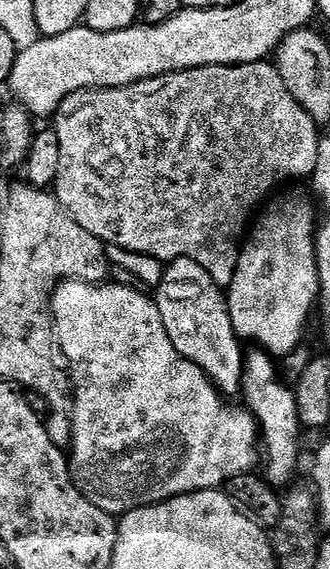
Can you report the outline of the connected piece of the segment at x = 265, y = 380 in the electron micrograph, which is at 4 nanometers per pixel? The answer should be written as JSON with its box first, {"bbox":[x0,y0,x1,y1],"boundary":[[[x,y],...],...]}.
{"bbox":[240,349,303,489],"boundary":[[[253,349],[244,356],[240,392],[244,406],[256,421],[261,455],[265,457],[264,480],[275,489],[284,488],[294,480],[292,477],[299,457],[299,433],[303,431],[294,390],[281,380],[278,364],[271,354]]]}

